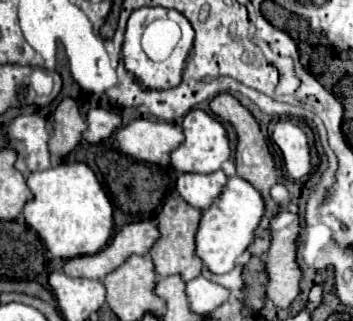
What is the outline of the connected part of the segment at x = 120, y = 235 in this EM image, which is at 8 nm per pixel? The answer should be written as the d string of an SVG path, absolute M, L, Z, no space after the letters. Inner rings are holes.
M152 222L124 224L100 252L66 260L64 274L104 280L104 276L116 270L128 256L146 254L156 240L158 240L158 228Z

